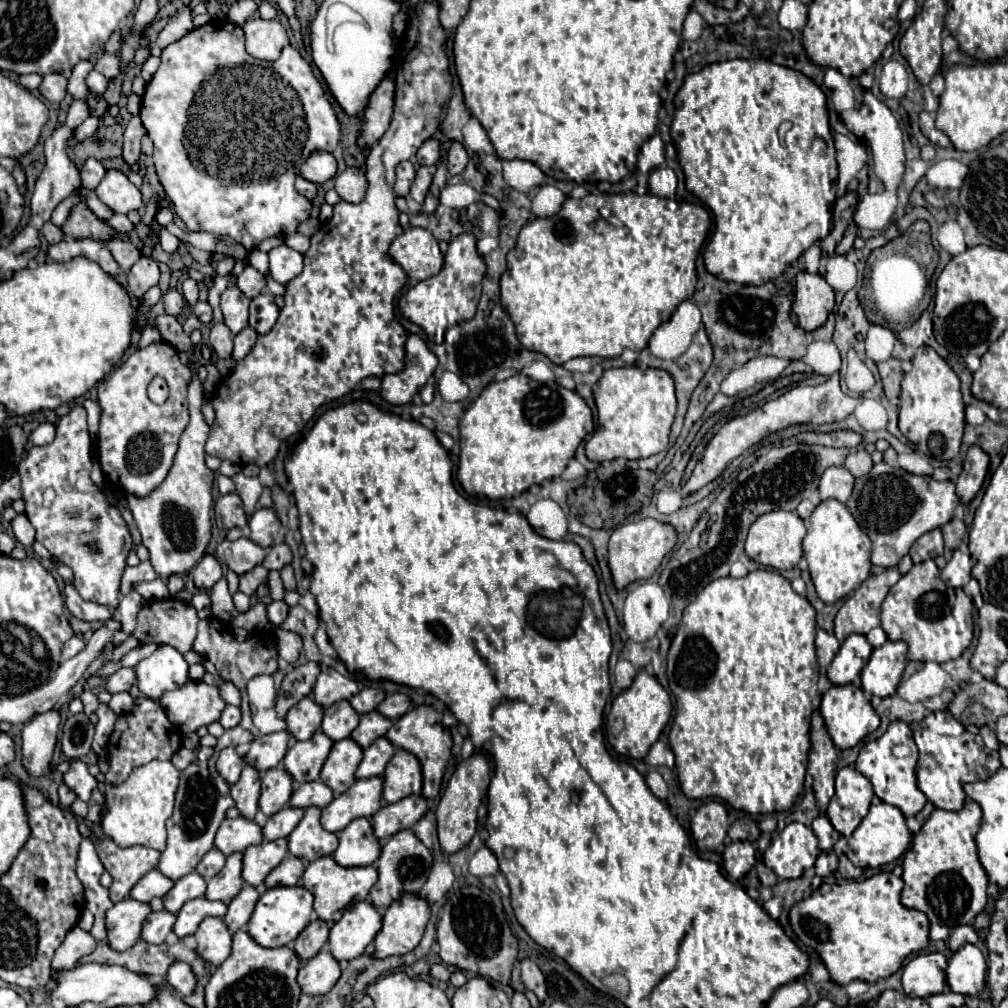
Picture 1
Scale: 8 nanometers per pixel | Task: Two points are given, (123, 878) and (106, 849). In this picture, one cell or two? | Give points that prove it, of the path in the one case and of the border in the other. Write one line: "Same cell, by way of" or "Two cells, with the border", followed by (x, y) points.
Same cell, by way of (109, 858)

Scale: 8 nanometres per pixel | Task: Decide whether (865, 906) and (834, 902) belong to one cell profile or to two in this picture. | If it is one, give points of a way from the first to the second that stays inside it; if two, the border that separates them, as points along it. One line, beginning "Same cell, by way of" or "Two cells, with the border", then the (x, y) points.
Same cell, by way of (850, 901)

